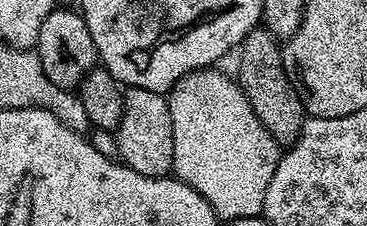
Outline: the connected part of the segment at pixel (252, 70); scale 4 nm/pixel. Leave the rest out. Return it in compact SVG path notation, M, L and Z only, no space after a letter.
M260 25L243 38L243 42L237 51L237 56L238 55L238 90L242 91L243 95L249 101L249 105L253 109L253 113L257 113L257 117L261 121L261 125L265 125L265 129L269 129L269 133L277 140L278 143L280 143L280 145L290 145L294 143L295 138L299 136L299 130L303 128L305 112L303 110L303 102L301 101L298 90L283 68L283 48L280 40L275 38L272 31L268 31L266 27Z

